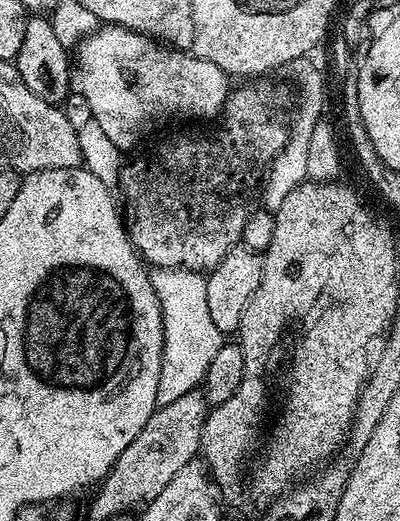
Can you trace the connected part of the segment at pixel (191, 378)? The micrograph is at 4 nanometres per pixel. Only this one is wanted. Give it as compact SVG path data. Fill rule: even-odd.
M158 268L150 277L162 310L164 327L162 374L158 374L156 399L157 405L161 405L177 401L182 394L197 391L204 383L211 360L217 356L226 340L210 318L206 303L206 279L201 273L185 268Z

